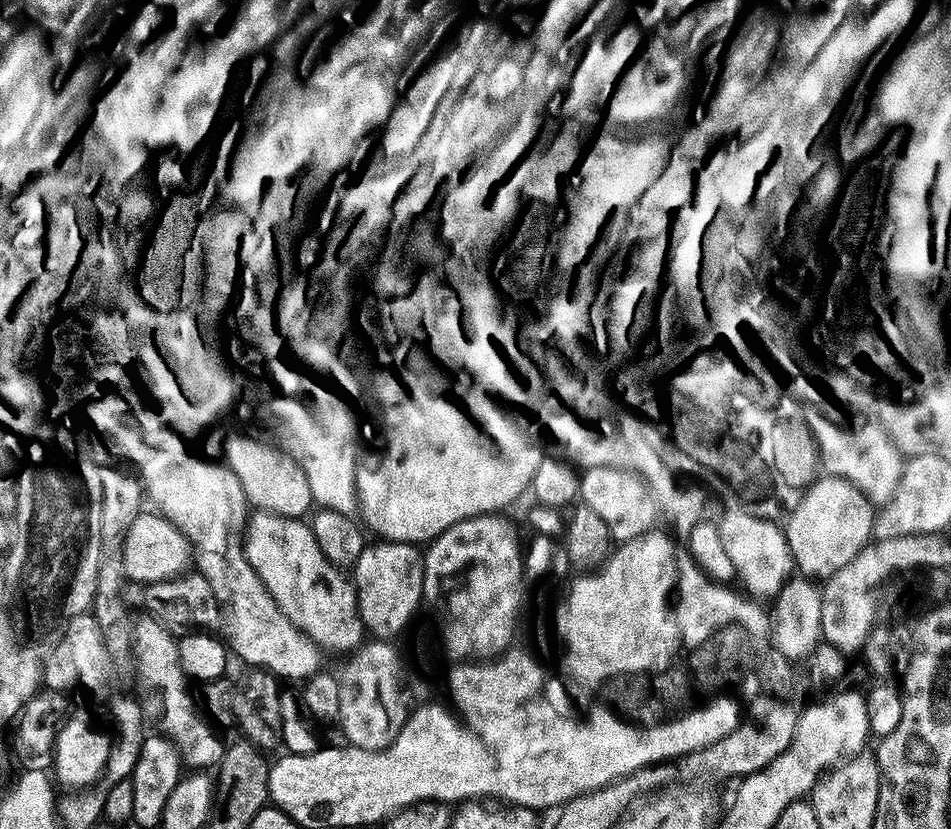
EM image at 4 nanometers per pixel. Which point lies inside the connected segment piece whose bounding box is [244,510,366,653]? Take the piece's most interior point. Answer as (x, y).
(315, 595)

